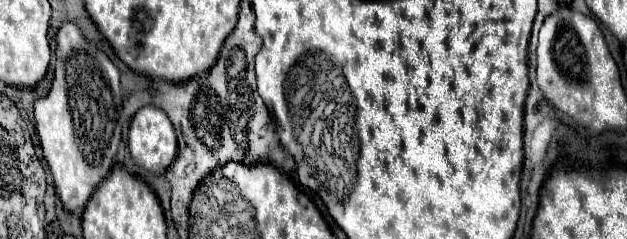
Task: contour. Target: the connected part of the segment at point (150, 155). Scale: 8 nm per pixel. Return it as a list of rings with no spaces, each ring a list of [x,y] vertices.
[[[153,105],[141,107],[129,125],[129,153],[135,165],[155,175],[165,173],[177,155],[177,139],[169,117]]]

